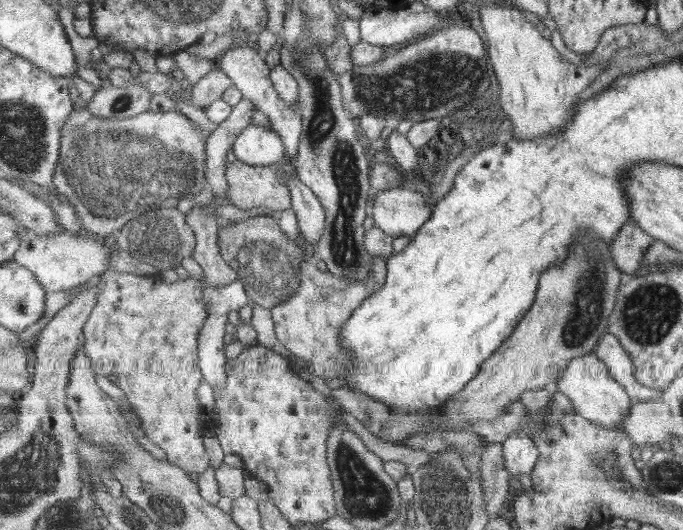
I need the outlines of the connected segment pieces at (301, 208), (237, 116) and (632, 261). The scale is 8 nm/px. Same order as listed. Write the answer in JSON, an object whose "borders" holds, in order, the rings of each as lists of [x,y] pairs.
{"borders":[[[[298,174],[287,182],[292,192],[292,209],[299,218],[299,230],[303,237],[314,247],[323,236],[327,213],[314,190],[305,184]]],[[[242,98],[234,106],[231,116],[215,129],[208,138],[207,144],[207,180],[210,184],[213,200],[211,204],[205,206],[217,215],[215,207],[217,201],[225,200],[226,191],[229,189],[229,180],[227,180],[227,152],[229,148],[234,148],[234,143],[240,136],[240,133],[251,125],[251,115],[257,106]]],[[[631,220],[630,224],[623,225],[622,232],[612,242],[613,259],[617,261],[619,269],[627,275],[636,275],[643,272],[641,262],[650,248],[651,238],[646,231],[639,228],[639,224]]]]}

